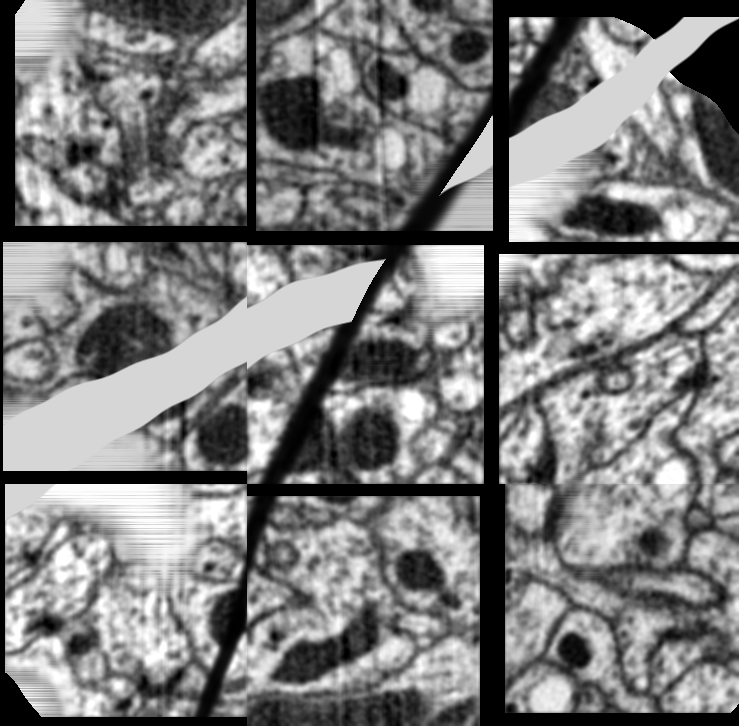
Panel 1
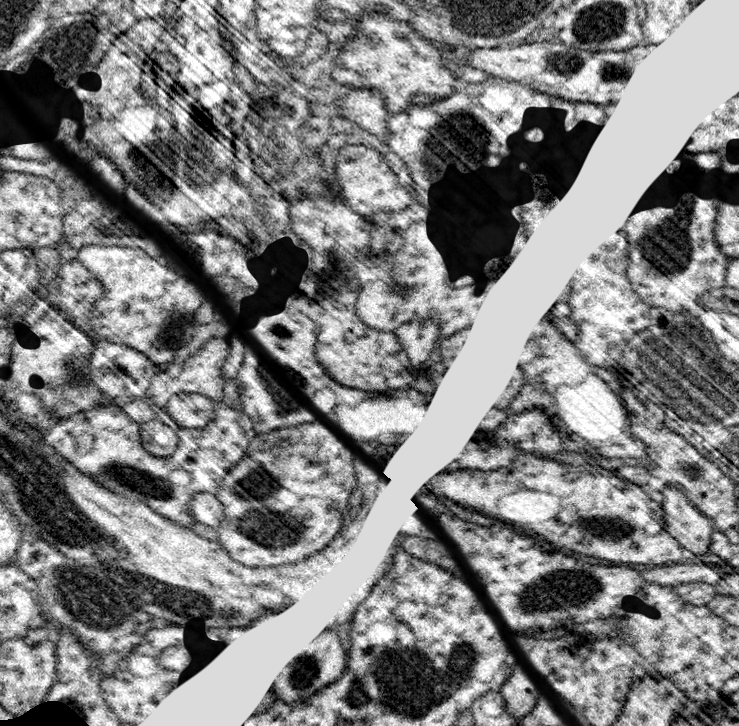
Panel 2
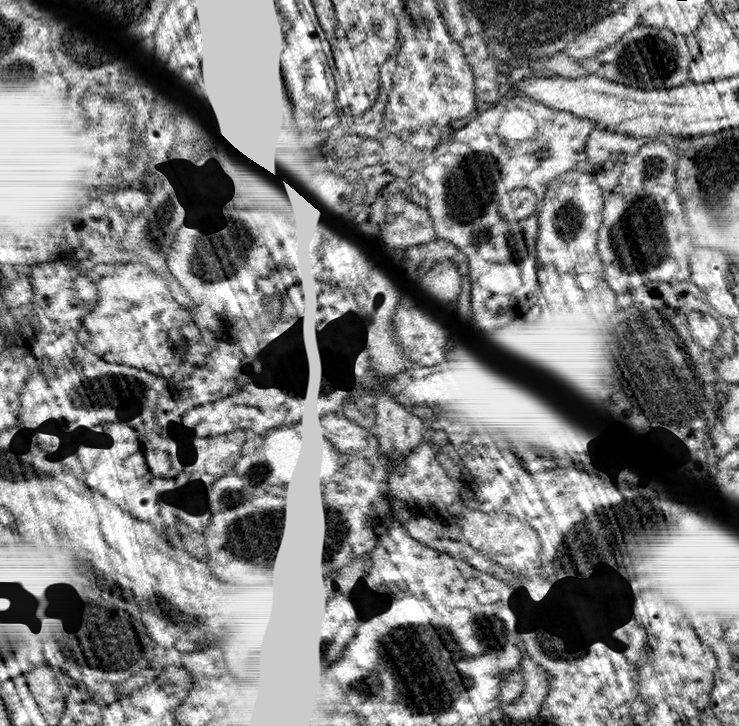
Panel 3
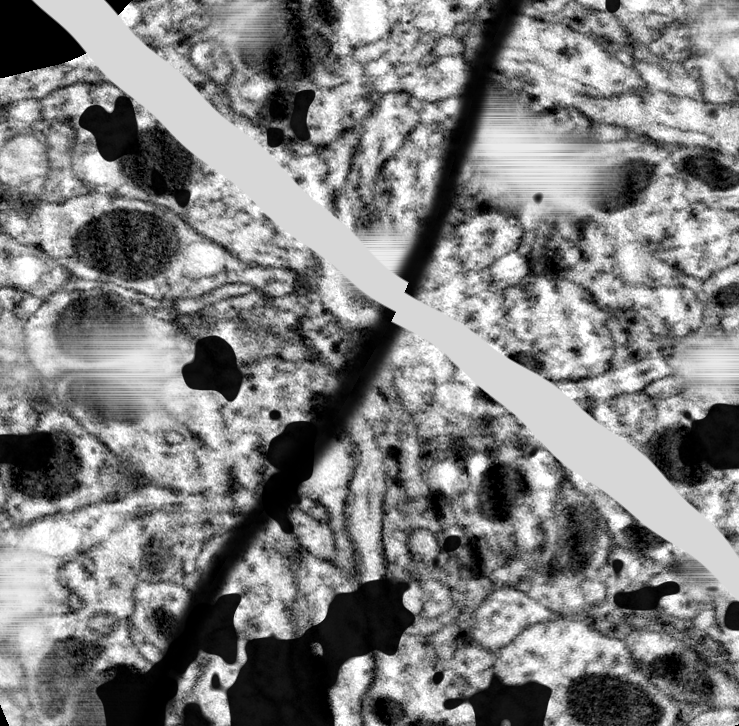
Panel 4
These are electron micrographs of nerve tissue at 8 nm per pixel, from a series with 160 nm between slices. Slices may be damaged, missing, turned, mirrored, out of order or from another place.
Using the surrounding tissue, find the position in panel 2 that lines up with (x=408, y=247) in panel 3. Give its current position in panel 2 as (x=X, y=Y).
(x=385, y=215)

